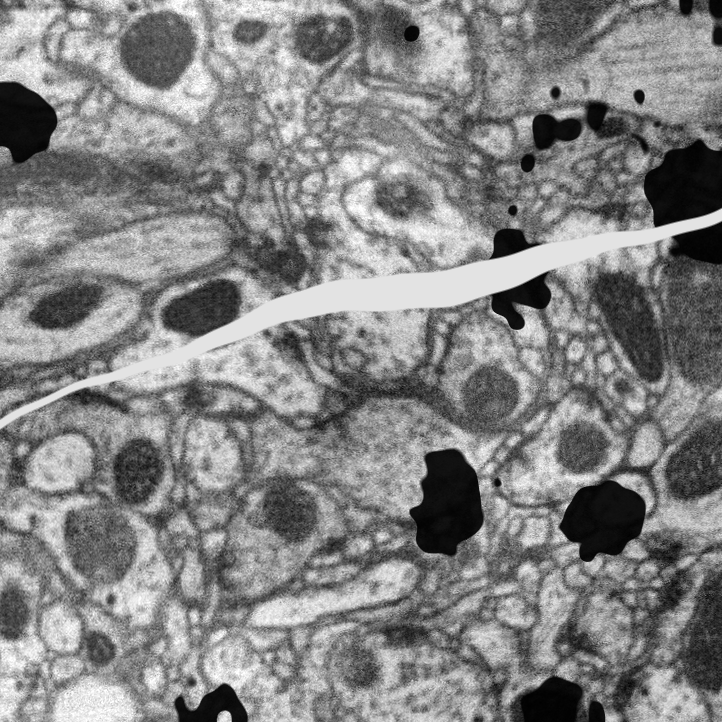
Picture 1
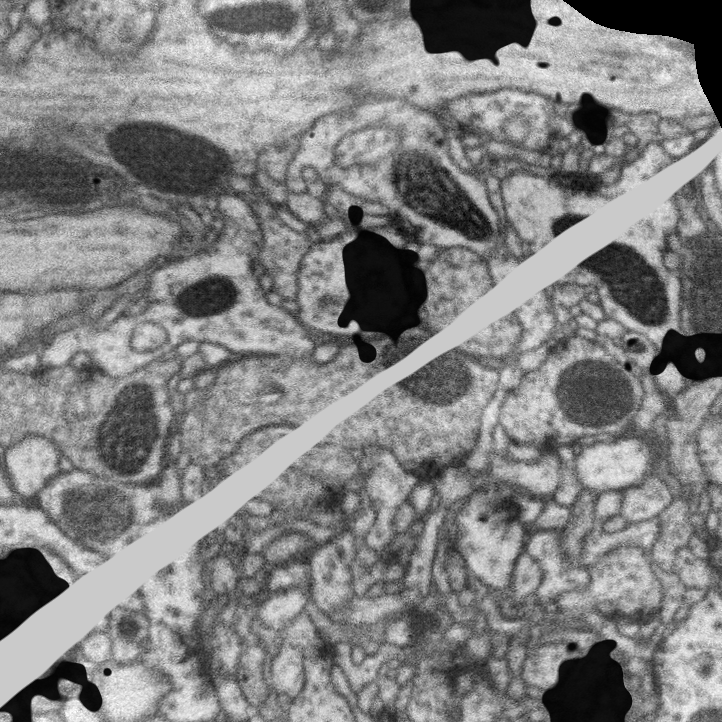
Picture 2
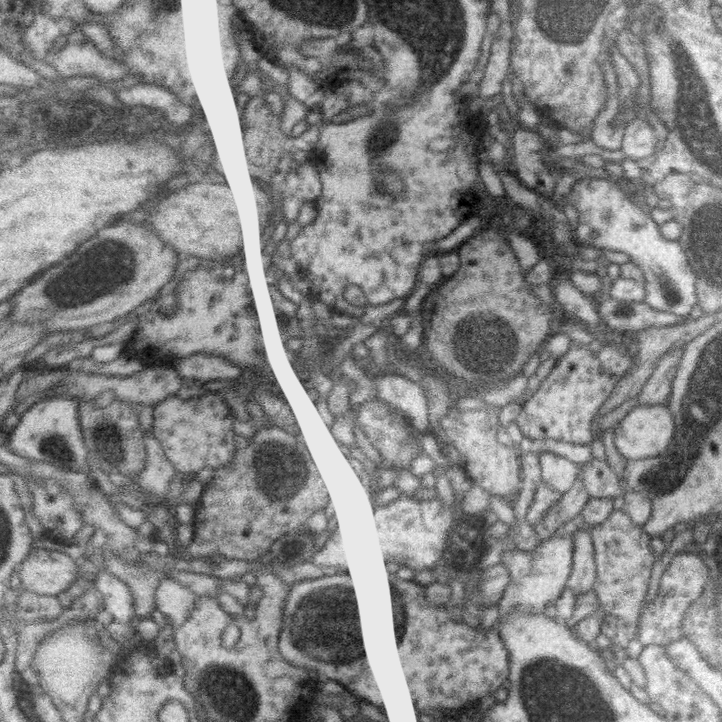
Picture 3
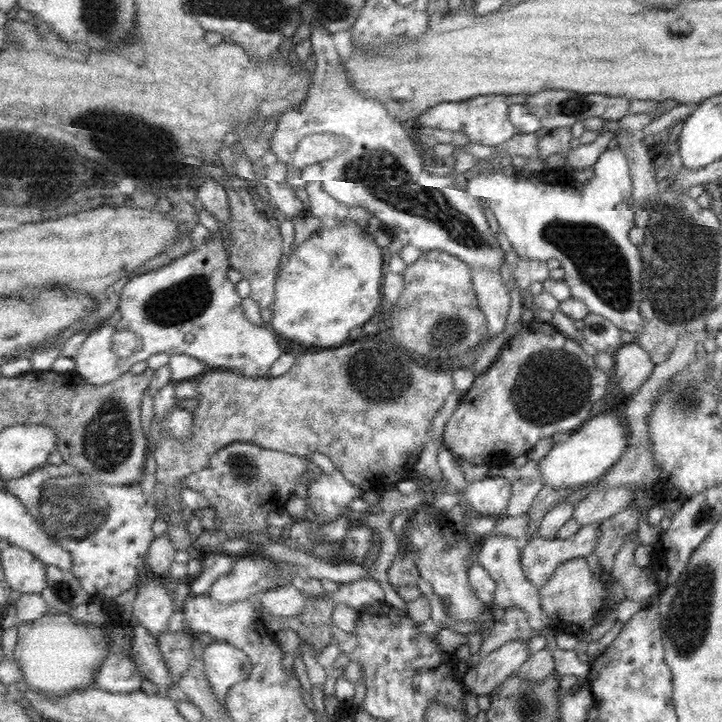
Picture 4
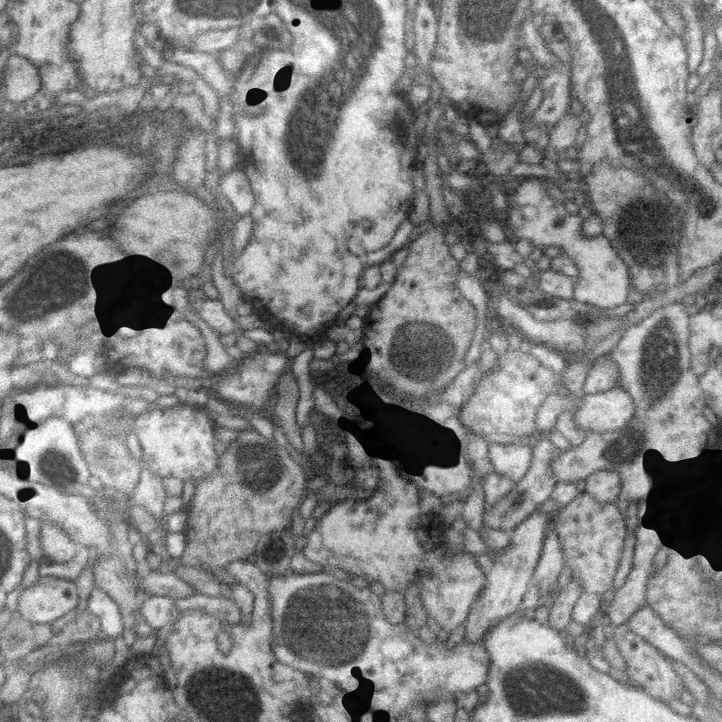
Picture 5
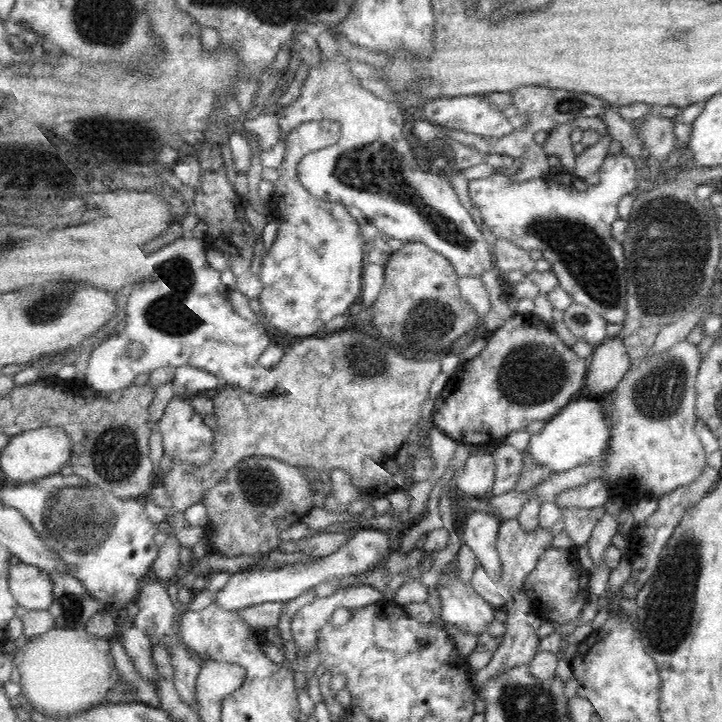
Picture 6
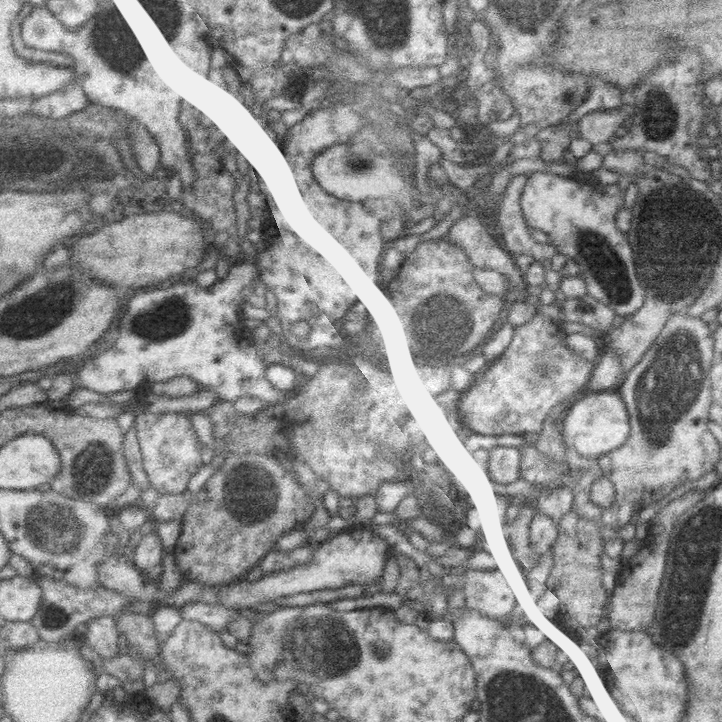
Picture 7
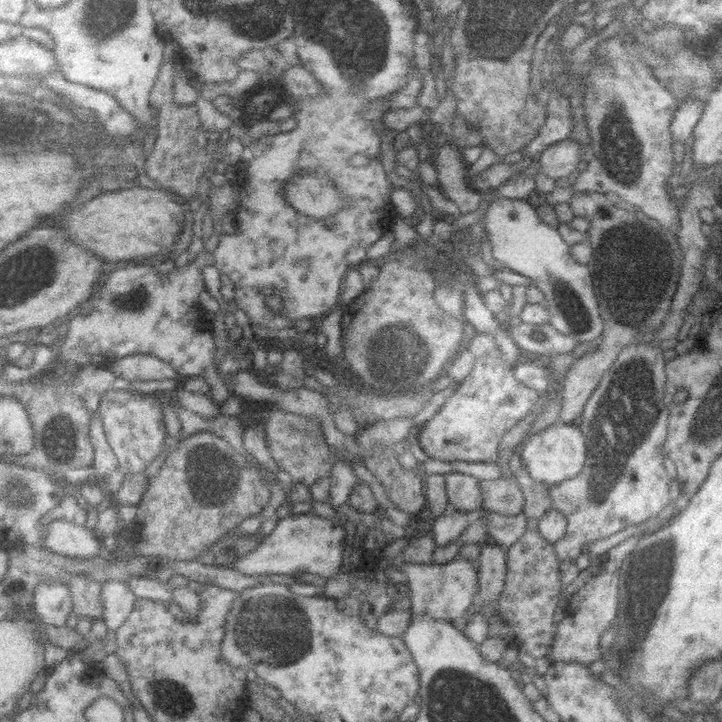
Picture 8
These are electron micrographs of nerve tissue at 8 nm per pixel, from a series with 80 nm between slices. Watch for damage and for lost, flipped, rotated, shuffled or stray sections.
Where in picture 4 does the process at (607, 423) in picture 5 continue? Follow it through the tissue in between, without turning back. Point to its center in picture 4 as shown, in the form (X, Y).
(583, 459)

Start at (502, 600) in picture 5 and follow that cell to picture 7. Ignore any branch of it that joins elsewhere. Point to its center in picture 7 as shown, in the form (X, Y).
(494, 594)

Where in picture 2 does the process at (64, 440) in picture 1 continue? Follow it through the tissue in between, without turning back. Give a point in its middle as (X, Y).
(31, 466)

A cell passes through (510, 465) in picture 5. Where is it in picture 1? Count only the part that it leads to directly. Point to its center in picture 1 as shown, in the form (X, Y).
(536, 533)

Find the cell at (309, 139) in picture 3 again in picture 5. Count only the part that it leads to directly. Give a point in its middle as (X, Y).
(189, 170)

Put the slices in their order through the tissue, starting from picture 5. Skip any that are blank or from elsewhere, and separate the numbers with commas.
5, 3, 8, 7, 1, 6, 4, 2

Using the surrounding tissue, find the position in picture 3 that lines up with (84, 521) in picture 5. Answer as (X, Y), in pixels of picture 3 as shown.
(83, 500)

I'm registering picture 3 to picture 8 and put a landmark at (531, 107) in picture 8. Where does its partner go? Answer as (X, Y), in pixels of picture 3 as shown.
(606, 88)

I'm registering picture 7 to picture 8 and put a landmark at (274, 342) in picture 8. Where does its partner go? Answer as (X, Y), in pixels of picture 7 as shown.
(314, 356)

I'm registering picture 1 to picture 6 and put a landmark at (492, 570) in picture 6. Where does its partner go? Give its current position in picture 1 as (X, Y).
(534, 614)

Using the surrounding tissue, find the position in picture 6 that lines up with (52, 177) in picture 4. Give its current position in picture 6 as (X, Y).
(55, 189)

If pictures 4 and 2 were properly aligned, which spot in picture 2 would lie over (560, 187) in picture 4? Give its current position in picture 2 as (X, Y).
(588, 192)

